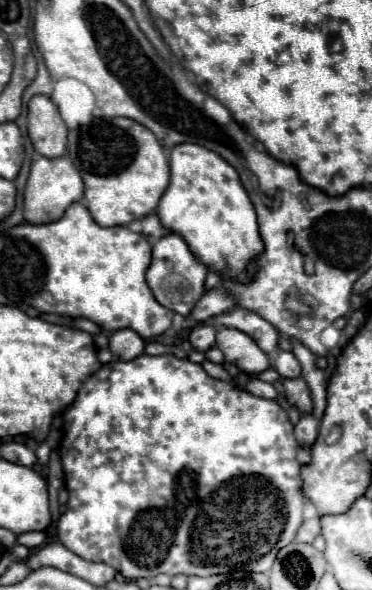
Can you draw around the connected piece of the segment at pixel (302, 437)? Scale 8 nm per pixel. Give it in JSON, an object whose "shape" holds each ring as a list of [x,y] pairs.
{"shape":[[[311,414],[301,416],[301,420],[295,426],[295,438],[299,446],[303,446],[305,450],[311,450],[317,436],[319,436],[319,422]]]}

